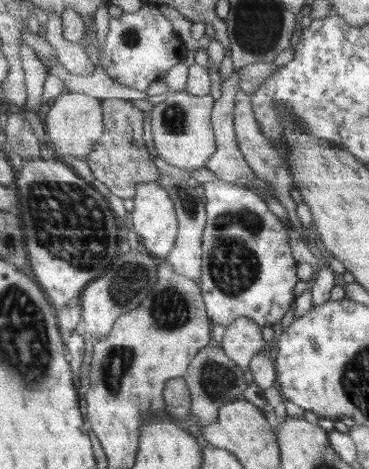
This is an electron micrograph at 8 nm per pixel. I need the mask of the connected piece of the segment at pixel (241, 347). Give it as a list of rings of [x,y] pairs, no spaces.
[[[240,316],[226,327],[221,347],[245,371],[251,361],[267,347],[263,332],[255,320]]]

